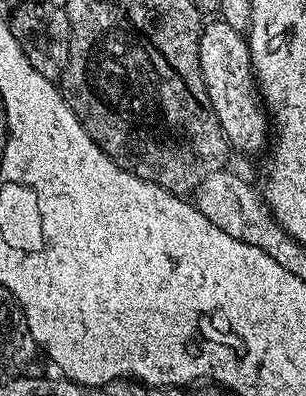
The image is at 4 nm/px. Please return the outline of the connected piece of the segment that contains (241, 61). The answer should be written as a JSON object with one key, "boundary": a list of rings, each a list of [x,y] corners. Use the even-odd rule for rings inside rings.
{"boundary":[[[205,21],[198,40],[198,60],[202,64],[202,80],[206,80],[206,96],[210,96],[214,116],[218,116],[218,124],[229,147],[244,154],[256,154],[263,146],[267,147],[270,142],[270,115],[256,84],[247,37],[225,22]]]}

